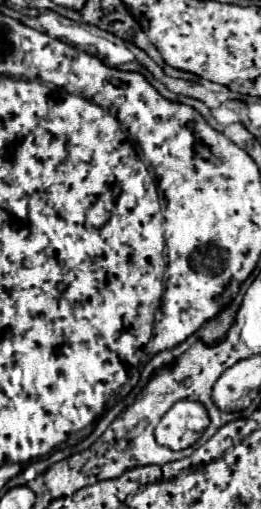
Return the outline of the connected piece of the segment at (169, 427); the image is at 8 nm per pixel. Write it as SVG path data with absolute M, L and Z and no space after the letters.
M177 402L157 424L155 440L171 450L193 446L209 426L207 410L199 402Z

